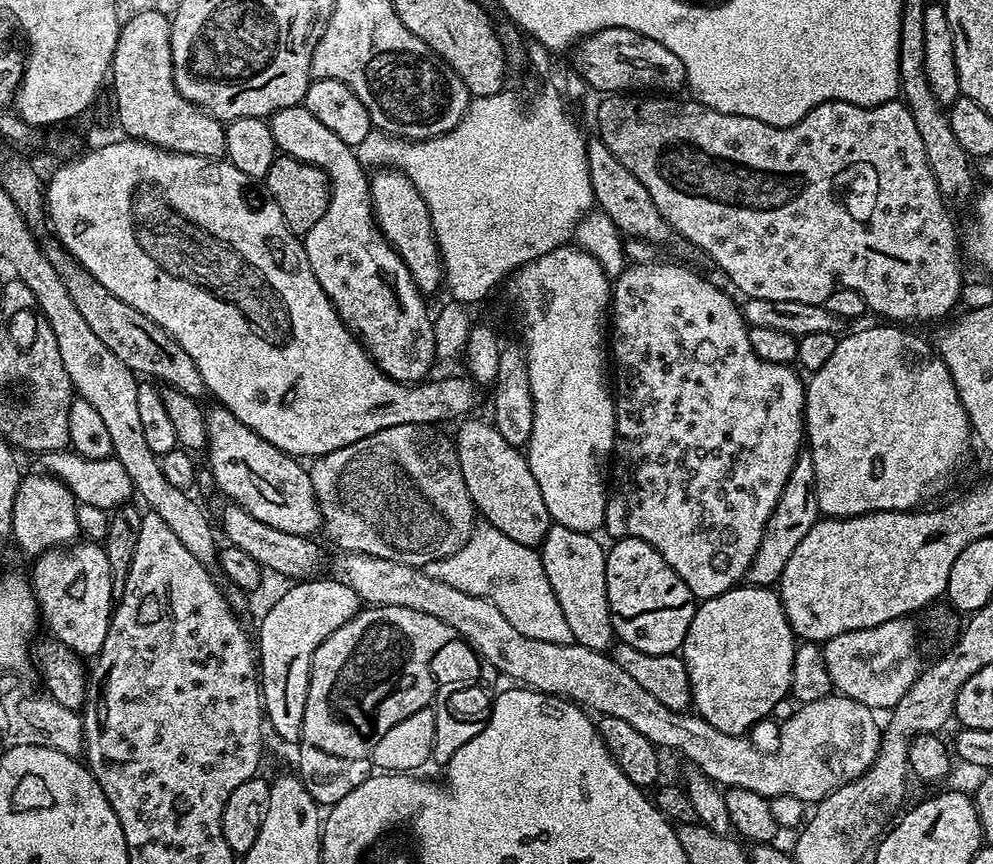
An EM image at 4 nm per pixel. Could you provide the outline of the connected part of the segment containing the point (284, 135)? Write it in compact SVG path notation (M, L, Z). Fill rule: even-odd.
M298 104L275 112L268 125L283 155L320 168L332 185L326 214L302 238L318 286L326 290L344 325L387 376L399 384L427 381L432 363L438 360L434 316L428 313L425 293L414 282L406 262L388 245L376 225L370 176L356 156L355 147L342 142L334 130L322 126L308 108Z

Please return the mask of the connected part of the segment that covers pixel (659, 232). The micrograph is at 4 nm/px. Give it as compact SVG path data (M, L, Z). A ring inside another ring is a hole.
M592 138L587 141L588 146L588 169L590 170L590 186L592 187L592 198L595 207L605 212L614 222L614 226L625 237L638 240L647 240L653 245L659 246L673 235L671 226L658 214L658 206L654 206L654 198L646 194L646 186L634 178L614 154L610 154L608 147L599 140Z

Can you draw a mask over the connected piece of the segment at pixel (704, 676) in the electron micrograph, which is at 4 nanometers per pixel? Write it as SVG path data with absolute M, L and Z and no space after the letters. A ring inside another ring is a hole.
M737 586L731 588L729 592L723 592L709 600L699 601L696 605L696 613L690 621L689 630L686 631L682 647L682 659L686 666L686 674L688 675L690 690L692 691L691 707L694 709L695 715L702 717L706 722L710 722L710 726L714 726L714 730L722 730L722 734L744 736L747 733L747 728L752 728L759 720L766 719L783 702L784 696L786 700L786 697L791 693L794 654L796 653L797 643L797 637L794 635L790 622L784 613L779 591L773 590L772 588Z

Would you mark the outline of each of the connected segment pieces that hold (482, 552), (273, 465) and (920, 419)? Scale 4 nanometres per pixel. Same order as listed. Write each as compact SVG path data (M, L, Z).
M478 526L472 536L454 554L441 560L430 562L426 566L430 578L454 586L454 590L466 590L466 594L486 596L502 610L506 622L526 638L538 638L542 642L555 644L573 643L570 626L566 623L566 614L554 598L550 587L550 578L542 566L539 551L526 546L518 546L502 531L489 526Z
M219 406L209 407L204 413L206 418L206 434L208 447L206 449L207 467L211 469L212 477L220 492L228 495L233 504L242 506L258 522L266 522L266 526L274 526L274 530L286 530L286 534L298 534L311 537L312 532L320 532L322 517L320 504L314 494L312 473L304 468L299 459L288 456L278 446L270 446L250 426L238 422L230 410Z
M900 326L884 327L888 328L860 328L841 335L834 355L822 370L811 373L806 380L806 448L814 458L818 506L828 518L919 509L923 500L947 490L968 456L972 424L939 351L915 336L915 331Z

